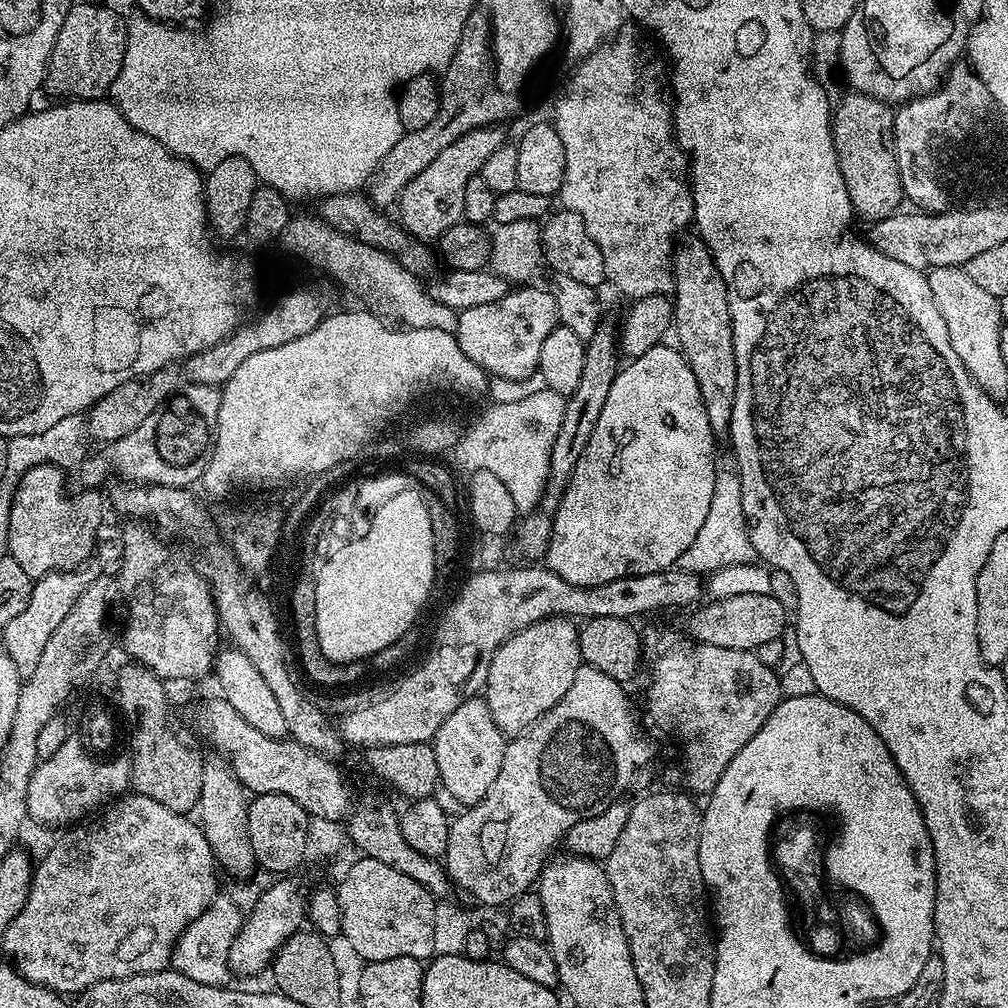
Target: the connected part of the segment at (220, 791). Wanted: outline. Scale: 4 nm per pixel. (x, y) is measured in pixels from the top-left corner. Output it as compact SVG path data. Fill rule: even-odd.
M215 754L204 756L202 766L202 794L198 798L195 811L200 812L198 823L206 842L210 842L210 850L216 863L232 876L248 876L257 871L258 865L254 858L254 850L250 846L248 833L248 801L250 793L244 783L232 773L222 757Z

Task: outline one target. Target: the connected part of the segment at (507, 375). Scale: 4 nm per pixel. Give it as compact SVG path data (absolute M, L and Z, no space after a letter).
M520 286L510 290L498 302L474 306L460 313L455 338L462 354L483 368L489 377L500 380L524 380L538 369L538 354L546 334L558 326L556 307L551 291Z

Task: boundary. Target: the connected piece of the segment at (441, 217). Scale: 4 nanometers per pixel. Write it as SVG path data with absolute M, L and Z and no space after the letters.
M500 126L479 128L470 134L462 134L460 140L450 142L434 162L430 162L415 178L400 191L398 209L399 223L409 236L421 242L439 241L440 235L450 226L461 223L464 207L462 197L466 194L466 182L480 175L482 166L498 146L506 143L505 129Z

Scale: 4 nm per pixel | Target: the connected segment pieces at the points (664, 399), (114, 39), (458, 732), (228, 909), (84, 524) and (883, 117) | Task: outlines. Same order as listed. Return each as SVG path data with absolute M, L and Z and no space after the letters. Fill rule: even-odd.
M661 342L640 357L629 359L626 364L628 365L625 368L623 365L617 371L614 386L610 386L610 395L606 398L606 406L602 406L602 414L594 426L594 434L590 434L590 442L586 442L586 450L582 450L582 458L578 458L578 466L574 466L574 474L570 474L556 513L552 515L552 533L546 553L546 567L558 574L558 578L566 578L566 582L583 588L602 586L602 582L614 582L614 578L667 572L673 567L676 560L689 549L690 542L697 537L698 530L706 519L718 471L717 437L710 426L710 418L706 418L706 406L702 406L702 390L698 390L698 378L694 378L694 370L690 370L679 347L667 348L667 343Z
M73 3L72 8L62 18L62 30L54 38L54 50L48 59L48 68L44 71L43 91L49 92L52 98L71 98L74 100L99 100L107 97L112 91L114 78L122 70L122 58L128 45L128 25L125 17L120 17L112 8L104 4Z
M479 695L471 696L436 731L432 749L438 762L440 784L460 806L476 804L494 786L498 770L502 766L506 737L490 714L487 699Z
M224 894L217 895L212 905L180 936L172 952L171 967L194 982L224 986L229 983L230 946L242 923L242 908Z
M42 464L34 466L27 470L24 476L20 479L19 488L13 495L13 504L10 506L10 526L9 526L9 544L7 555L14 558L14 562L18 562L18 566L22 566L22 570L26 570L26 574L30 574L34 578L39 578L50 574L51 572L70 572L74 568L87 565L88 559L92 556L92 551L96 548L96 535L100 532L100 527L104 524L104 504L106 508L106 500L103 495L99 496L99 491L96 490L80 490L77 496L68 496L68 492L64 489L64 476L66 476L65 469L56 467L52 464Z
M849 91L835 105L832 114L832 145L838 154L842 182L850 194L855 215L865 216L868 222L885 220L896 215L905 203L902 178L898 174L898 158L894 150L893 109L878 98Z

